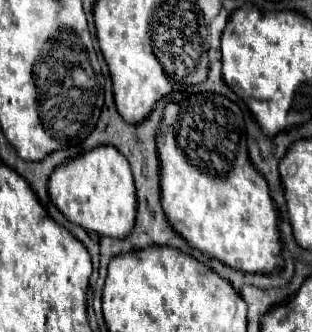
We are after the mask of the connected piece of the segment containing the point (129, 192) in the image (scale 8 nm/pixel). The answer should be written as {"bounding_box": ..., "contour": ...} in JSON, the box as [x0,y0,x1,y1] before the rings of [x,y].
{"bounding_box":[48,146,136,236],"contour":[[[112,146],[84,152],[76,160],[54,170],[48,182],[50,200],[74,224],[96,236],[128,236],[136,220],[136,188],[128,160]]]}

